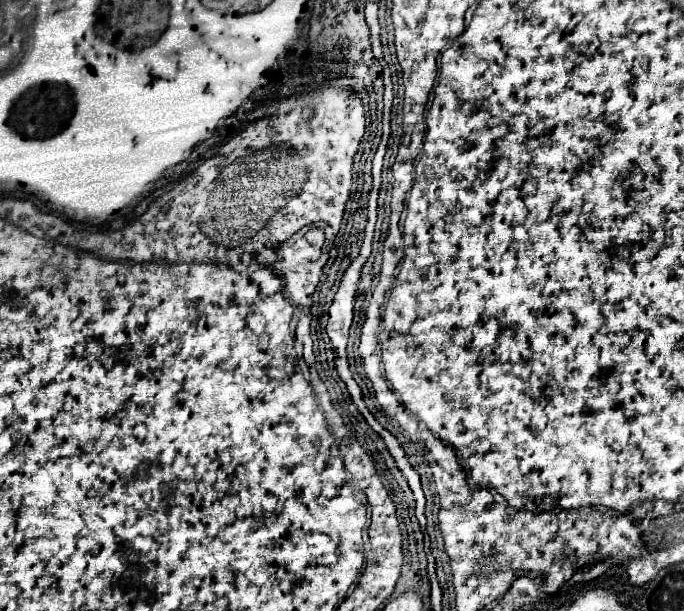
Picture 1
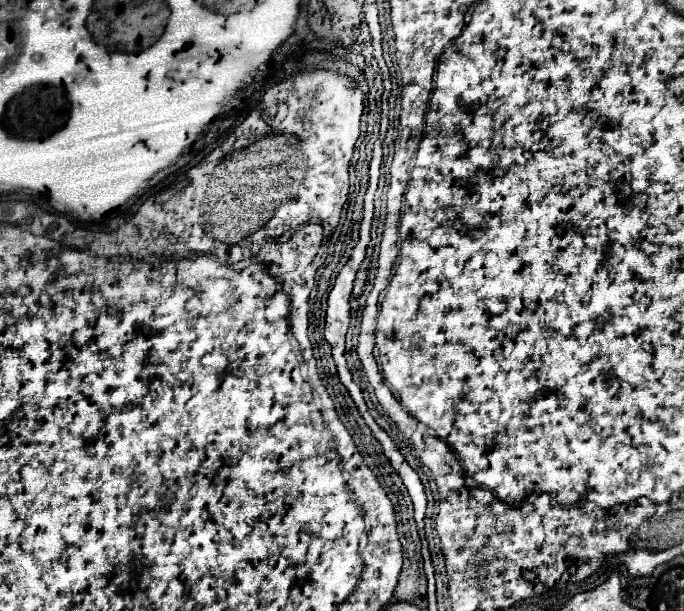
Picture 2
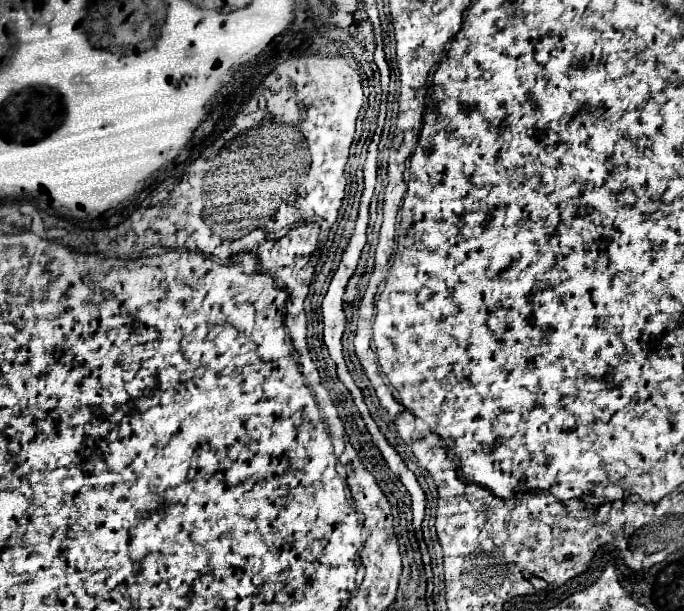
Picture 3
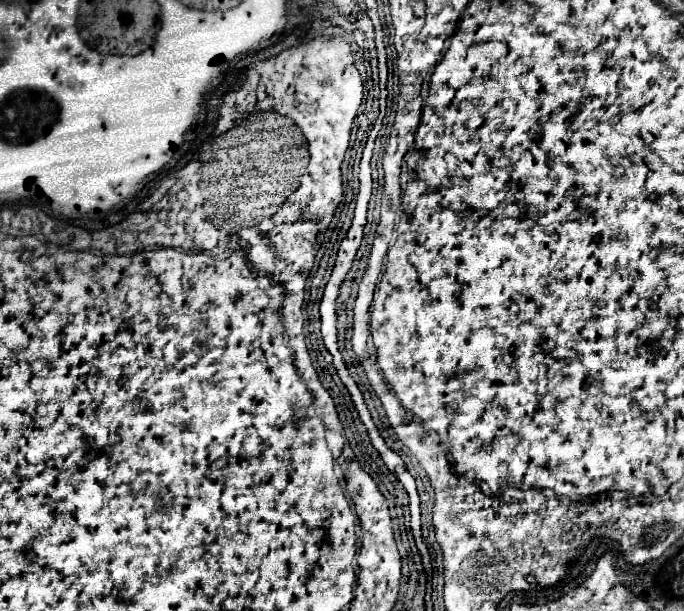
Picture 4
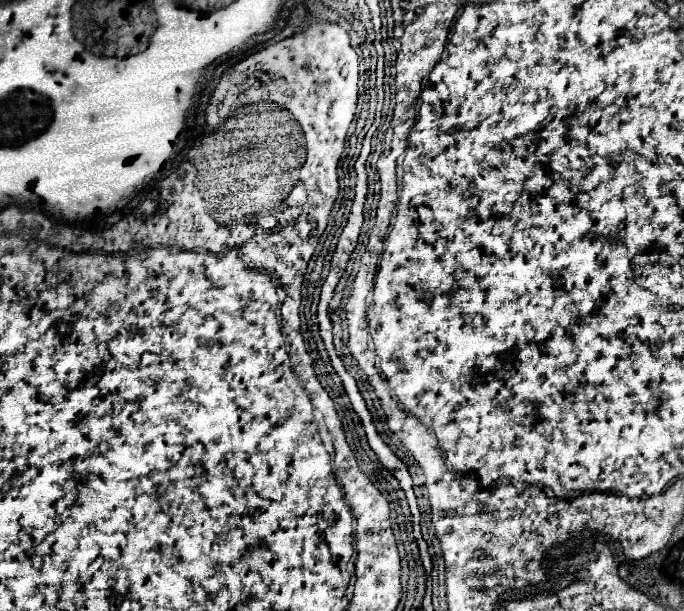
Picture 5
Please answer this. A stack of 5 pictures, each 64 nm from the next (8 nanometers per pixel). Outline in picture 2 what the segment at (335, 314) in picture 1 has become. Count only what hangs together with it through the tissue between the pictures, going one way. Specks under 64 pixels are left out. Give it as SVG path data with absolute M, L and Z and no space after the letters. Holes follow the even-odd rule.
M360 232L360 242L354 248L348 264L340 270L336 284L328 296L328 312L326 312L326 330L324 336L332 346L332 356L338 368L344 368L344 346L346 346L346 330L350 324L350 294L354 288L354 278L358 266L366 258L366 248L370 242L370 232Z

